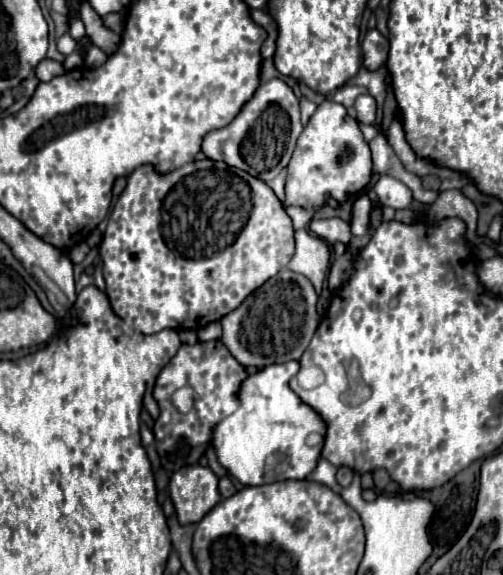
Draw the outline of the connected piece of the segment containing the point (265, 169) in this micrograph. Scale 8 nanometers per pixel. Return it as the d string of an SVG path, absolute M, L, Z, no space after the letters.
M271 79L257 87L253 97L241 107L239 115L227 127L207 133L201 149L209 159L225 161L227 165L243 169L267 183L289 165L301 131L299 99L285 81Z

